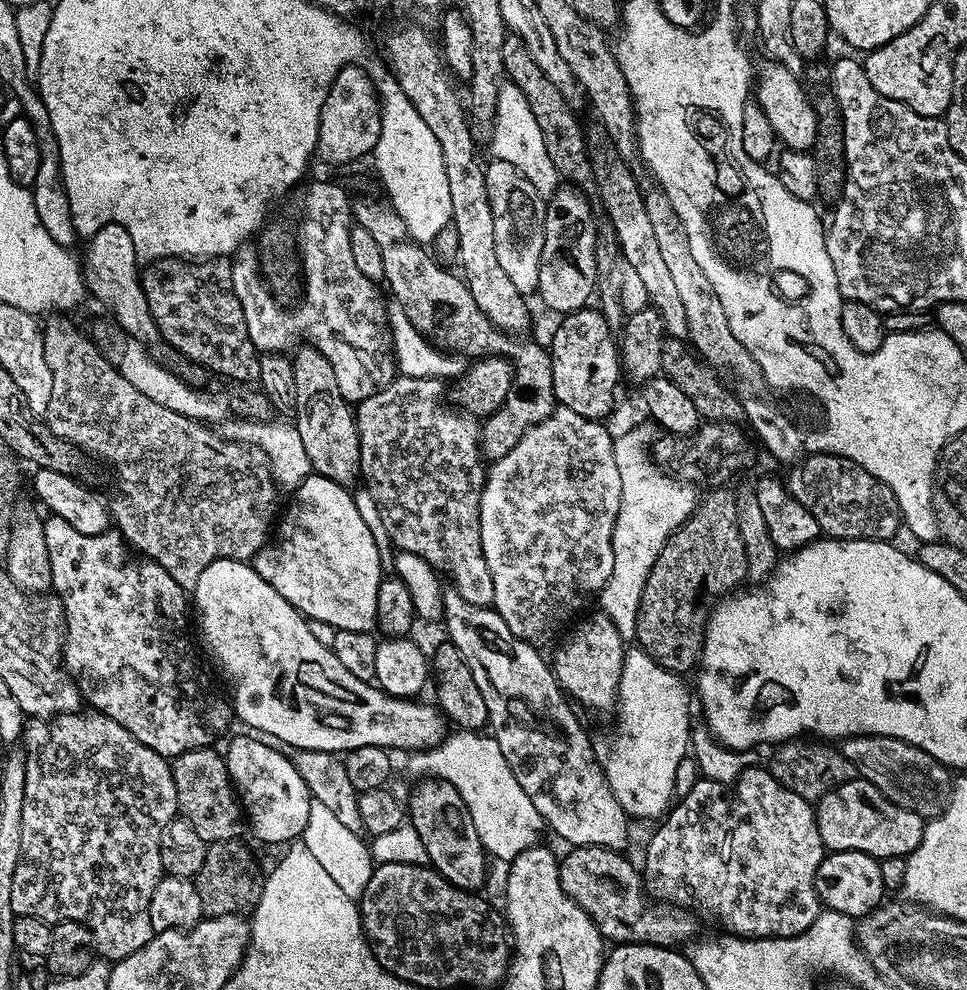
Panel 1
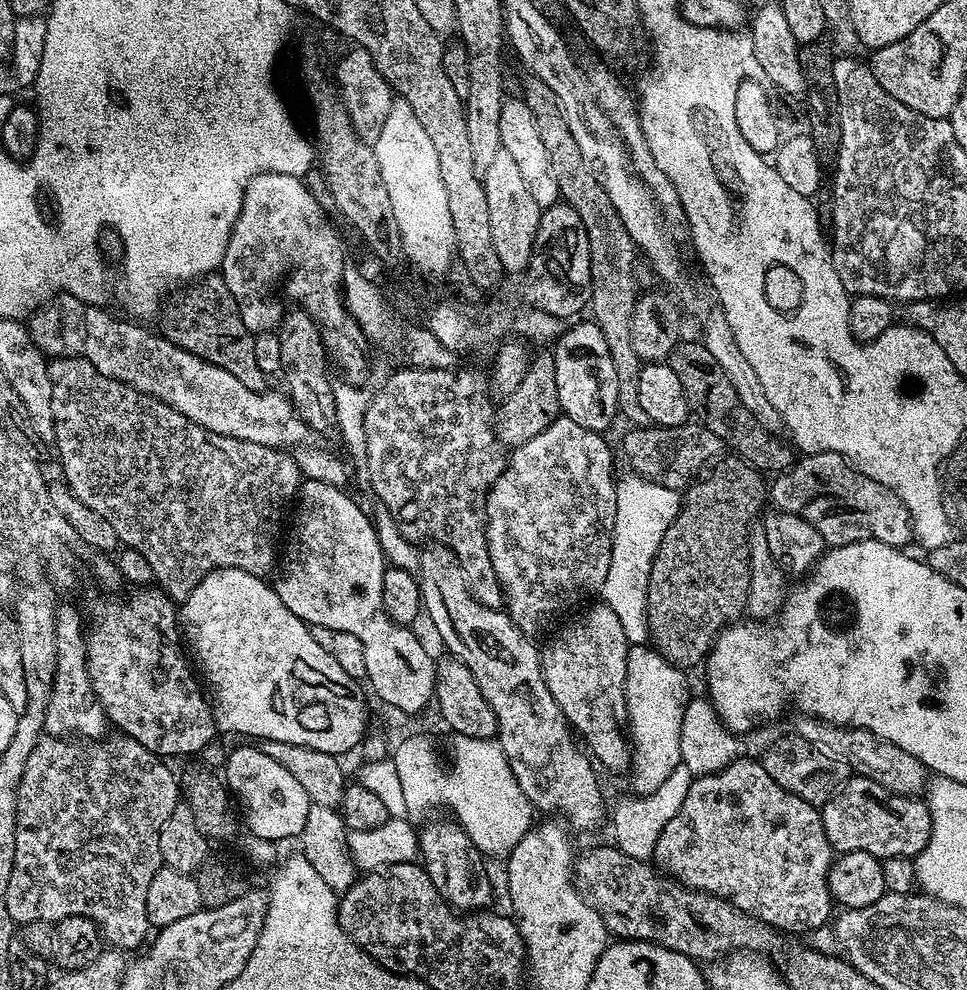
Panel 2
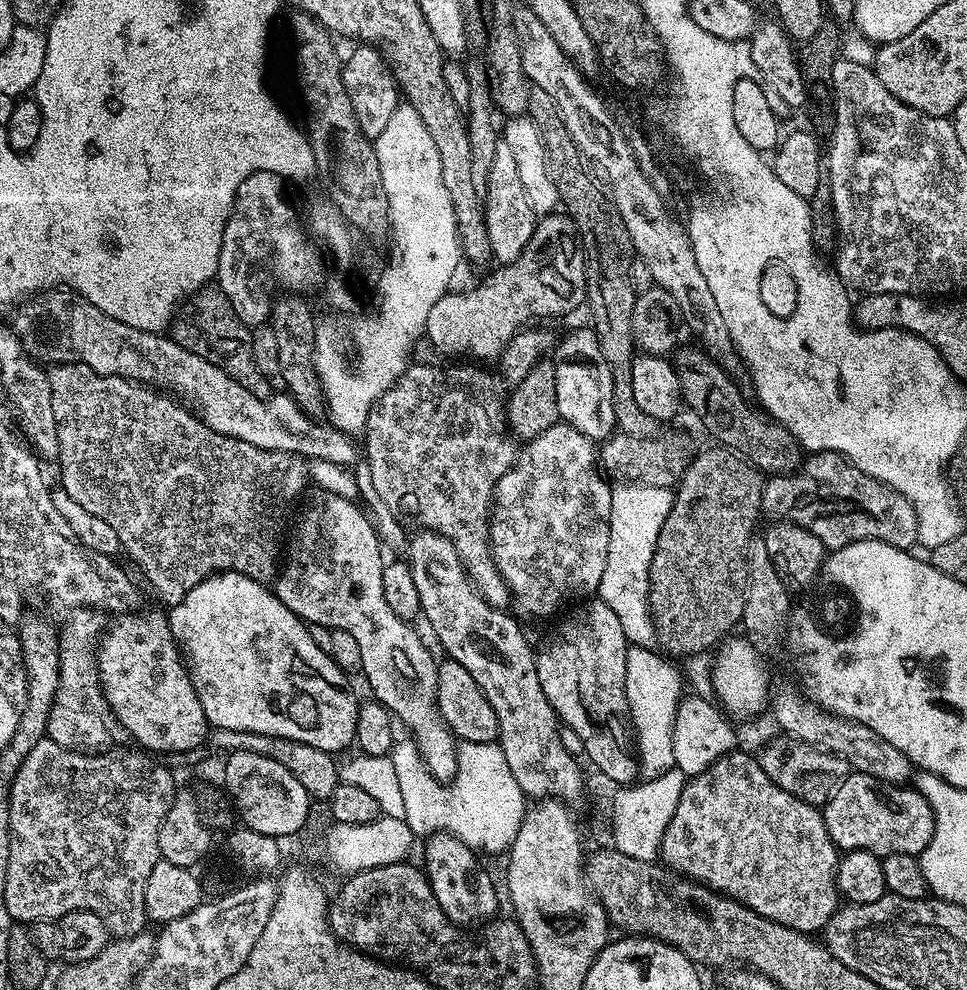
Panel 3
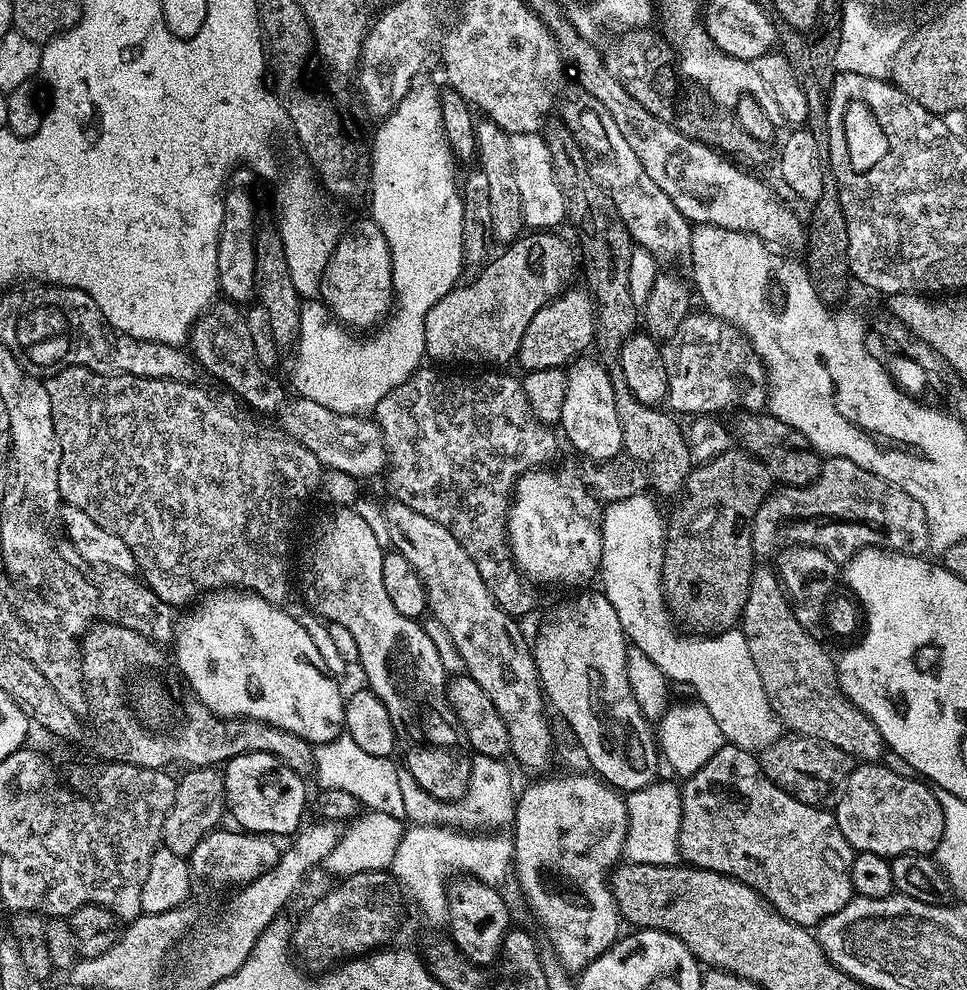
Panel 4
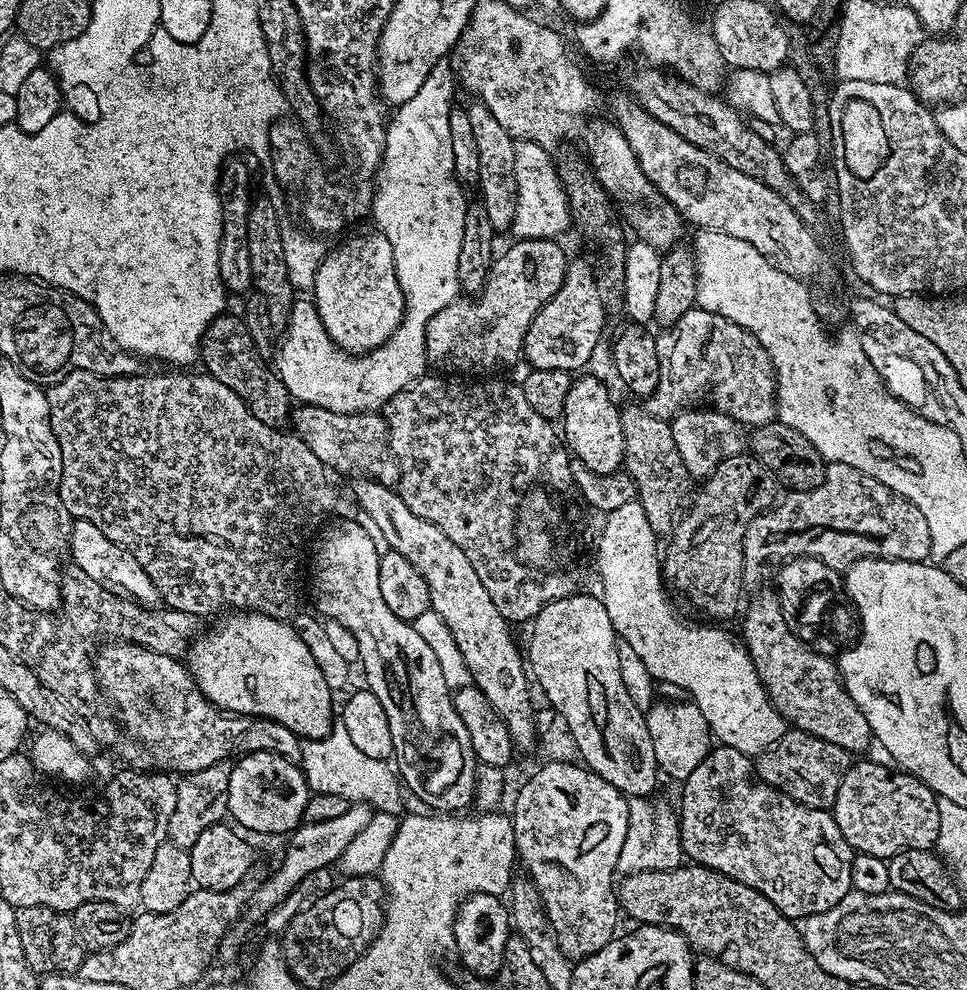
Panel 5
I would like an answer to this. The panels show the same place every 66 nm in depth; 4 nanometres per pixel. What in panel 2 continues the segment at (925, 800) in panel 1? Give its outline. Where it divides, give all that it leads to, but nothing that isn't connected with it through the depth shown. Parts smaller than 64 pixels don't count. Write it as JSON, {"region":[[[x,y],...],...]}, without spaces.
{"region":[[[807,714],[799,718],[801,720],[794,728],[795,735],[806,738],[806,742],[810,742],[810,746],[814,746],[814,750],[819,750],[821,754],[827,754],[829,758],[838,758],[849,764],[855,775],[869,776],[871,780],[899,796],[919,797],[925,791],[930,780],[928,769],[922,762],[918,762],[918,758],[894,746],[894,742],[886,742],[865,728],[845,728],[828,724],[825,720],[819,720],[818,717]]]}

